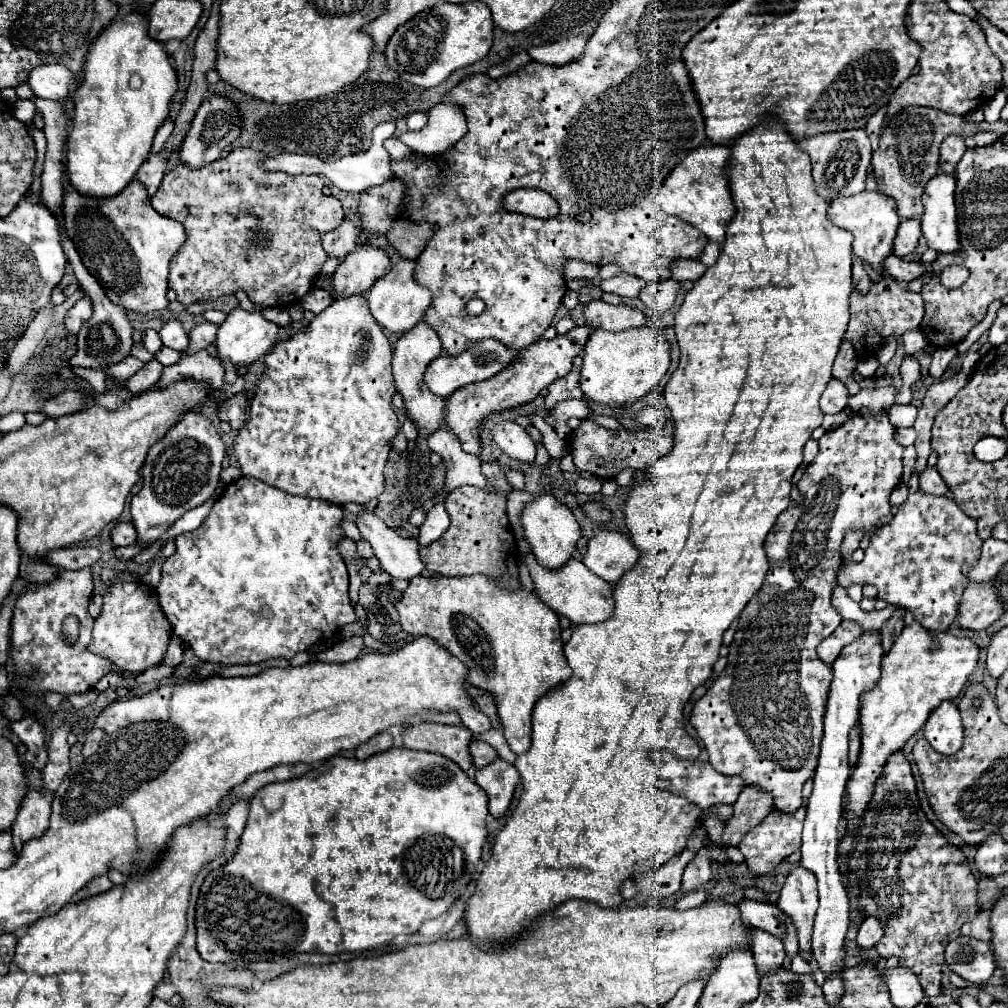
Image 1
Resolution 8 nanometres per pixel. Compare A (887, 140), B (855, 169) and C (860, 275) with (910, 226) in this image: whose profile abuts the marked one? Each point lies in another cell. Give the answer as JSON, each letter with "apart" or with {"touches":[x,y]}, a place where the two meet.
{"A":{"touches":[909,219]},"B":"apart","C":"apart"}

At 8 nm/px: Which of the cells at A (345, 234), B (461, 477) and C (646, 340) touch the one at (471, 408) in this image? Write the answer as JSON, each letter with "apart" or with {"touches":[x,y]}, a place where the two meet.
{"A":"apart","B":{"touches":[460,442]},"C":{"touches":[586,342]}}

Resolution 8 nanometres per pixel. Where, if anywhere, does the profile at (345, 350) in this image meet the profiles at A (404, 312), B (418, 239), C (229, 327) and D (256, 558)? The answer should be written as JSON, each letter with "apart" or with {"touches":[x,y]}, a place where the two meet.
{"A":{"touches":[371,313]},"B":"apart","C":{"touches":[271,349]},"D":{"touches":[291,493]}}

